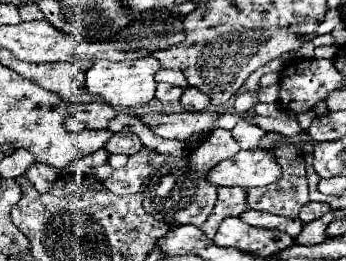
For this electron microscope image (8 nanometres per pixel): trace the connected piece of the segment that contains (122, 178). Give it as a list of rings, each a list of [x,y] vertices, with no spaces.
[[[142,148],[140,152],[128,156],[128,162],[124,168],[112,170],[110,178],[104,180],[104,186],[118,196],[126,196],[132,192],[138,192],[142,182],[160,166],[166,162],[166,154],[158,154],[150,148]]]

